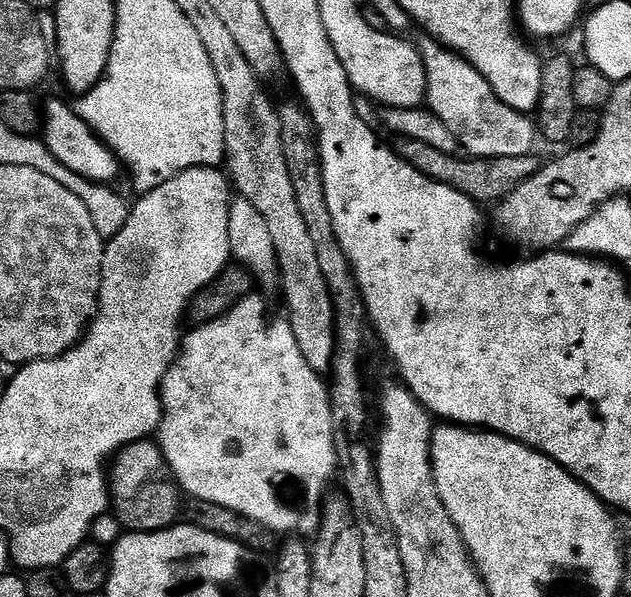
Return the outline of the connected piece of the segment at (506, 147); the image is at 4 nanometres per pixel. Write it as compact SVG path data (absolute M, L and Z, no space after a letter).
M426 38L423 41L423 44L420 44L420 51L426 67L425 103L428 105L429 111L434 112L436 118L440 118L440 122L444 122L444 126L448 126L448 130L452 130L452 134L456 134L459 145L463 149L467 148L465 151L471 157L531 155L535 151L535 121L527 113L512 110L512 106L500 102L500 98L496 98L492 86L488 86L486 79L464 57L458 55L457 52L451 52L449 48L443 48L437 40Z

